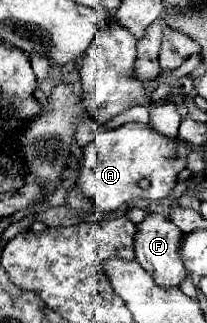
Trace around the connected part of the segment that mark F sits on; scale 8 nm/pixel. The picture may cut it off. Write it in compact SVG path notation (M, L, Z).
M147 215L143 223L139 223L139 233L135 235L135 255L139 265L155 279L155 283L163 289L179 287L187 277L187 267L181 261L181 247L183 247L183 233L163 215Z

